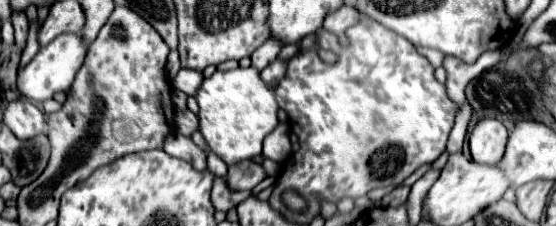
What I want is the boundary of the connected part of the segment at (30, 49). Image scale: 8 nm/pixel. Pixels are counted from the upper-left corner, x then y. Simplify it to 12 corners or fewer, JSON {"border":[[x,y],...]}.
{"border":[[38,20],[30,22],[27,43],[21,55],[19,70],[40,49],[37,42]]}

